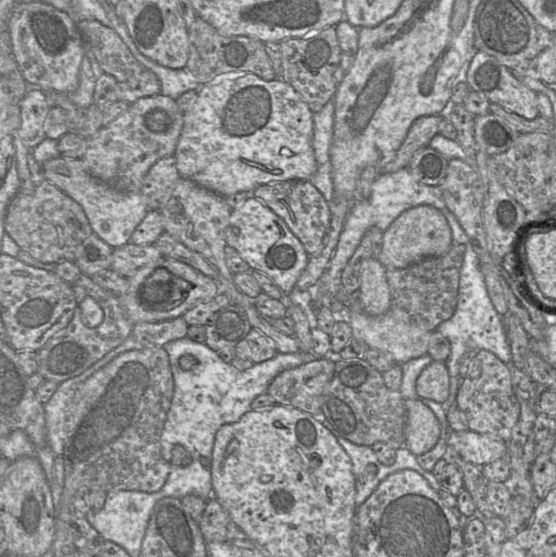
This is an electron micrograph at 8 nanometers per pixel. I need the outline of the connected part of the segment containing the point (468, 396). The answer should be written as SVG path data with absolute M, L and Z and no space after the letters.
M488 350L477 352L468 373L459 384L455 402L464 413L470 431L492 434L506 443L509 441L520 415L520 404L513 392L511 371L495 354Z

